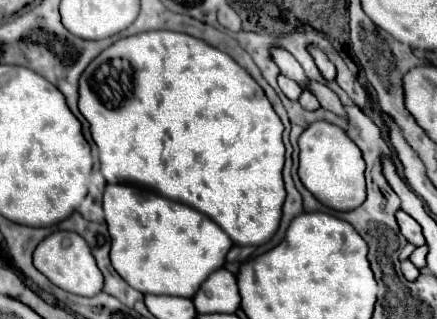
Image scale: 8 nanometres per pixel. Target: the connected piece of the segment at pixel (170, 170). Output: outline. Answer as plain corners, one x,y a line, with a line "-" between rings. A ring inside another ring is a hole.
153,30
153,32
141,32
135,36
121,38
107,50
103,50
81,74
79,110
91,124
91,136
99,148
101,174
105,176
105,180
109,184
119,184
119,182
137,184
137,186
149,188
165,198
183,202
183,204
203,212
205,216
209,216
215,224
219,224
227,232
227,236
233,240
233,244
237,244
237,246
263,246
277,232
283,202
285,202
285,186
283,186
283,178
281,178
283,156
285,156
285,146
281,142
283,124
281,124
279,116
273,112
271,102
267,100
261,86
229,54
209,46
207,42
203,42
199,38
193,38
193,36
181,34
181,32
169,32
169,30

